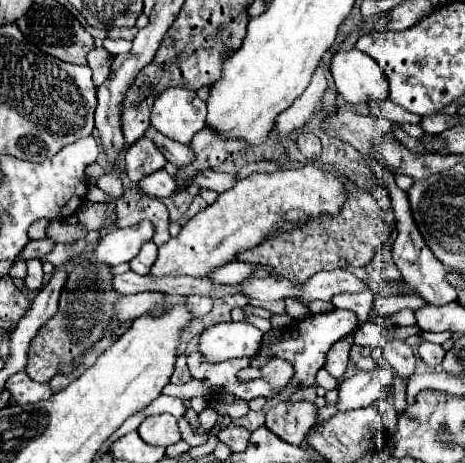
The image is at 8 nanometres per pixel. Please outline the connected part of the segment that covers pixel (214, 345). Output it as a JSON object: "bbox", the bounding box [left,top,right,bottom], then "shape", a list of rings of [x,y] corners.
{"bbox":[199,322,263,362],"shape":[[[221,322],[221,324],[213,324],[213,326],[205,328],[203,334],[199,336],[199,354],[207,362],[225,362],[225,360],[231,360],[231,358],[241,358],[241,356],[253,358],[259,352],[261,338],[263,338],[263,332],[257,330],[255,326],[251,326],[249,322]]]}

